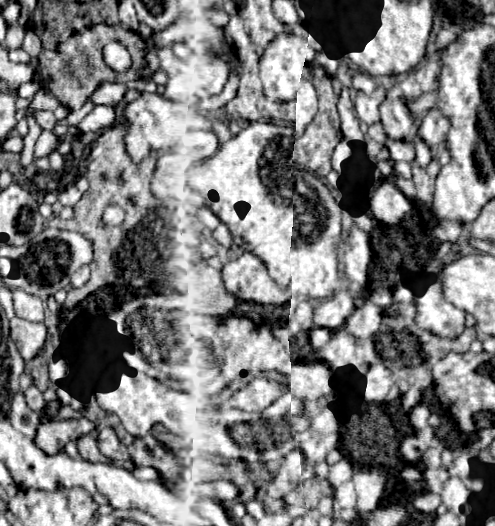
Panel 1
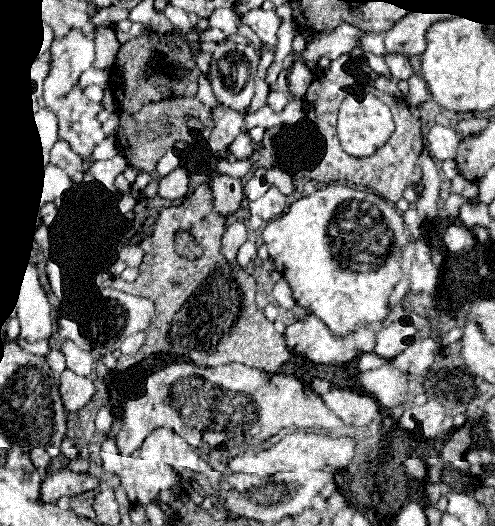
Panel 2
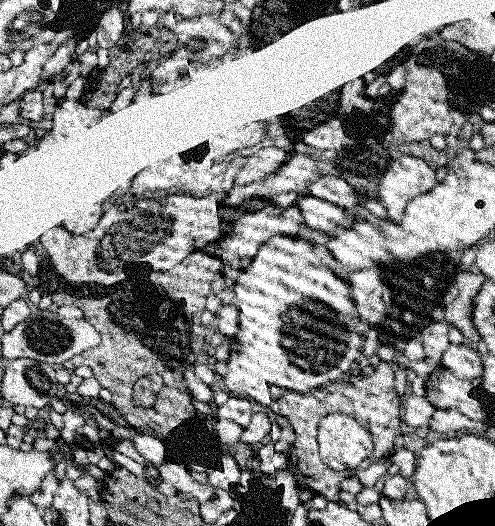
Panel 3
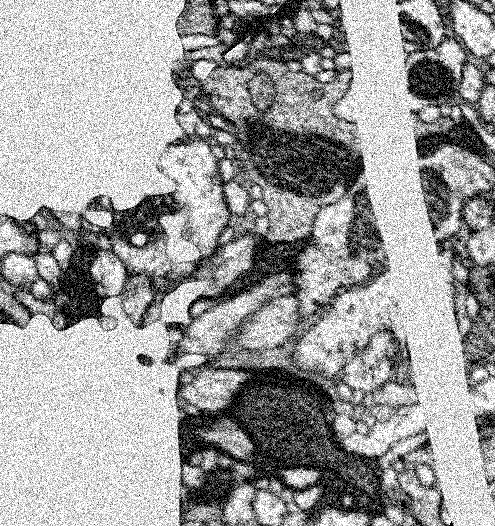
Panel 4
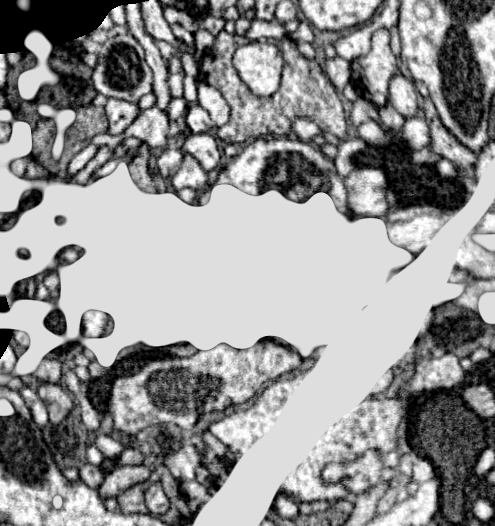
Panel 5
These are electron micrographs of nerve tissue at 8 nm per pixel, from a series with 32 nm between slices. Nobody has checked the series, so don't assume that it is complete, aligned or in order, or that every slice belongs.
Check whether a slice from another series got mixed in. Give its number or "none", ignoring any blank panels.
none

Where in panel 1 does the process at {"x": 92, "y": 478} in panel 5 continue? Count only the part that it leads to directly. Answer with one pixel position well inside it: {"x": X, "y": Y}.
{"x": 32, "y": 396}

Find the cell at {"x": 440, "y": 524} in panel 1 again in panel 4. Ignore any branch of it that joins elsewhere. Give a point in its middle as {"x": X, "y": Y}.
{"x": 295, "y": 522}

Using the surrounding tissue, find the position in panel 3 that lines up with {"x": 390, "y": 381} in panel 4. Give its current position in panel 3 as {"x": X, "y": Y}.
{"x": 181, "y": 16}

